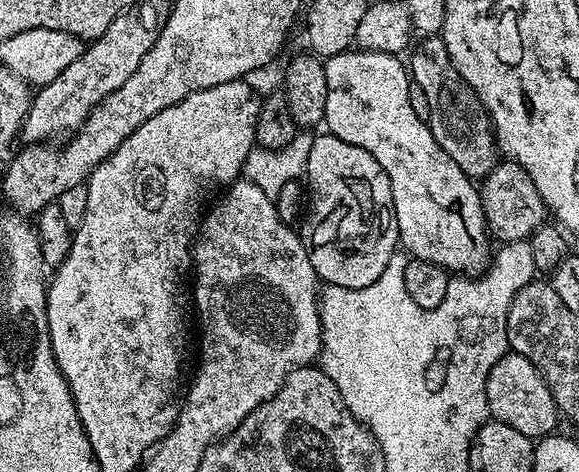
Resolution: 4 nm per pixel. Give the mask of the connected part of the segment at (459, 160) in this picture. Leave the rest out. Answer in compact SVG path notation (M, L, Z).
M440 35L424 37L418 44L421 45L408 53L407 71L412 83L418 84L427 94L427 123L435 142L439 142L439 146L443 146L443 150L451 154L455 166L459 166L459 170L463 170L466 176L488 176L499 163L497 137L493 135L489 113L482 106L479 97L465 85L465 79L455 70Z

